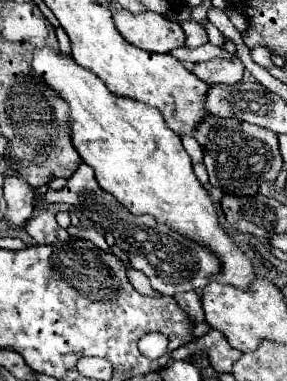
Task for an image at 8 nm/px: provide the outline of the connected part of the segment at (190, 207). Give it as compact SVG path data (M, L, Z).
M48 48L34 52L32 70L70 104L74 148L94 170L96 182L106 192L114 194L114 198L130 212L150 214L160 224L170 226L174 232L180 232L214 252L220 260L220 272L210 280L244 290L252 286L256 278L252 260L220 226L216 206L206 188L194 176L192 160L186 154L180 136L166 126L158 108L114 96L96 74L90 74L72 58Z

